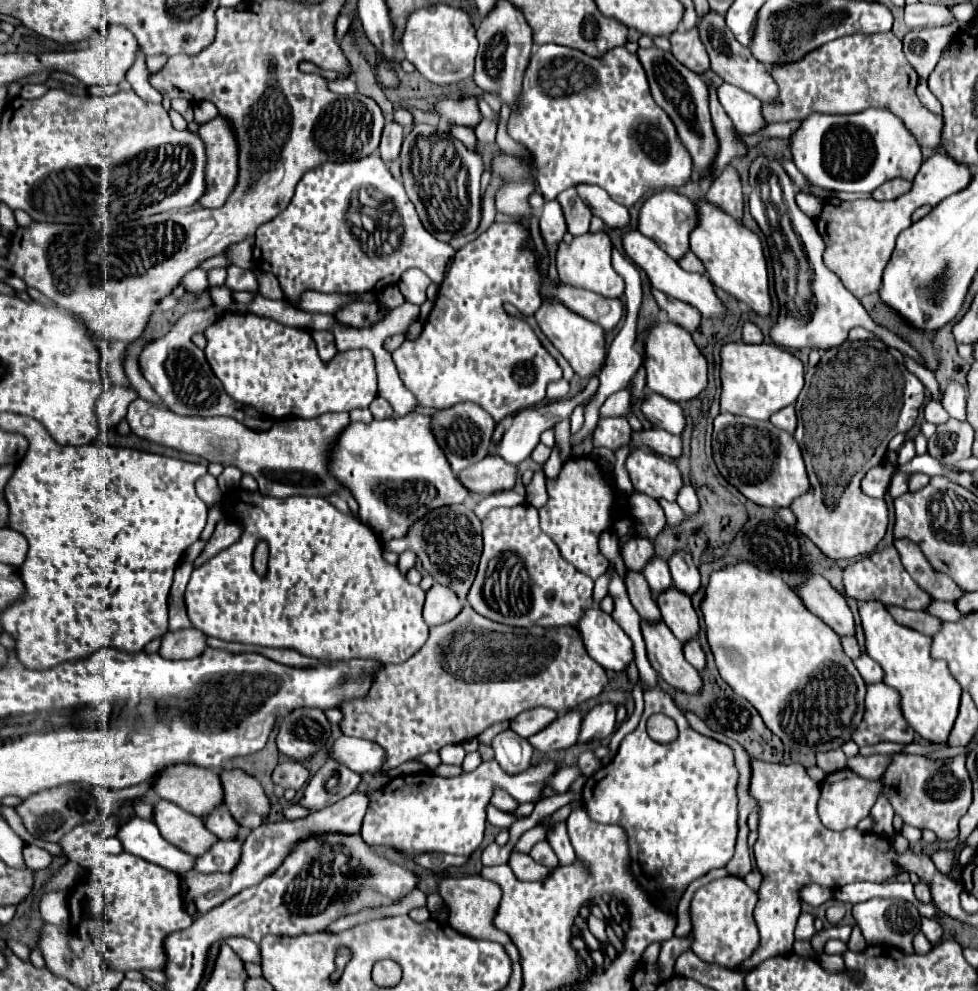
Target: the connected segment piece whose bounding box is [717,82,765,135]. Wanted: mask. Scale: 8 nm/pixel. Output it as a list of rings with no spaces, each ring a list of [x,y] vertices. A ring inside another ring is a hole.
[[[724,82],[717,90],[718,99],[739,133],[755,133],[765,127],[761,119],[761,101],[743,89]]]

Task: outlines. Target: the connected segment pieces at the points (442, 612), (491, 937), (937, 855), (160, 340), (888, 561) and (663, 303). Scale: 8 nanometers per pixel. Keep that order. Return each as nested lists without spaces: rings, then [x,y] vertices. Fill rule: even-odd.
[[[433,583],[433,587],[425,595],[423,619],[429,627],[441,625],[441,623],[457,617],[461,609],[463,609],[463,603],[453,589],[439,585],[439,583]]]
[[[473,875],[473,877],[447,877],[441,881],[441,893],[439,893],[451,907],[451,915],[449,915],[449,925],[467,937],[473,939],[487,939],[487,941],[495,941],[495,943],[509,943],[509,937],[503,935],[503,931],[497,931],[493,927],[493,911],[497,911],[497,903],[501,899],[501,891],[497,885],[487,883],[485,879],[481,879],[481,875]]]
[[[957,847],[954,849],[935,849],[935,851],[931,853],[931,859],[933,859],[935,867],[937,867],[941,873],[949,875],[951,870],[957,866],[959,870],[962,869],[962,866],[955,861],[955,851],[957,851]]]
[[[215,307],[213,309],[203,309],[203,311],[189,311],[185,313],[165,335],[149,341],[141,355],[139,355],[139,367],[143,377],[149,381],[149,385],[153,387],[153,391],[161,397],[161,401],[165,403],[167,409],[171,409],[177,415],[197,415],[197,417],[217,417],[217,415],[225,415],[225,417],[233,417],[237,421],[241,421],[243,425],[251,427],[251,429],[267,429],[269,427],[269,419],[261,419],[261,413],[257,413],[253,407],[241,405],[235,399],[231,399],[225,391],[223,385],[217,377],[213,377],[213,371],[205,359],[203,349],[199,349],[191,337],[197,331],[205,331],[205,323],[207,323],[207,313],[209,323],[215,317]]]
[[[887,547],[883,551],[875,551],[863,557],[857,563],[851,563],[843,573],[847,595],[855,601],[881,601],[885,605],[899,605],[905,609],[925,609],[931,597],[911,579],[911,575],[901,565],[895,547]]]
[[[651,287],[651,293],[653,293],[657,305],[663,311],[667,311],[667,315],[669,315],[671,321],[681,323],[681,327],[685,327],[689,333],[697,329],[697,323],[701,321],[701,313],[693,305],[683,303],[683,301],[677,301],[677,299],[673,299],[673,297],[669,297],[663,291],[653,289],[653,287]]]

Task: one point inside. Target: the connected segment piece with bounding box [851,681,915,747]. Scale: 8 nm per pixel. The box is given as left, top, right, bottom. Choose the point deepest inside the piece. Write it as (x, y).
(882, 721)

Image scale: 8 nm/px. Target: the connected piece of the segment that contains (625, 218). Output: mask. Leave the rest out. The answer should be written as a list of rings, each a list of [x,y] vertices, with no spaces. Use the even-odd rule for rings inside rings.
[[[577,185],[575,187],[579,197],[585,201],[585,205],[591,209],[591,213],[599,219],[603,219],[603,223],[607,227],[625,227],[629,223],[629,213],[627,207],[615,203],[607,191],[603,191],[597,185]]]

